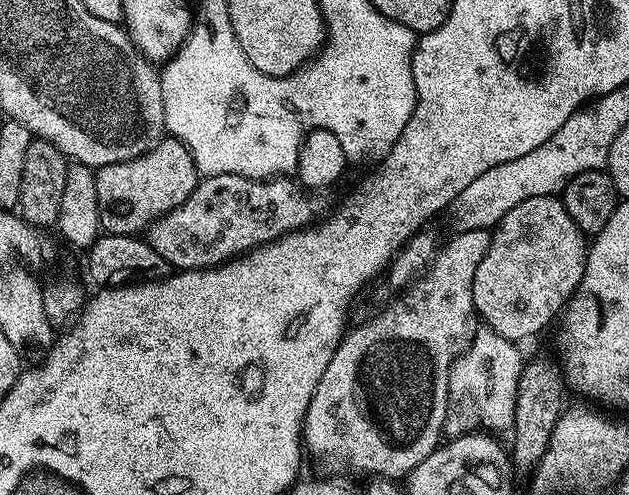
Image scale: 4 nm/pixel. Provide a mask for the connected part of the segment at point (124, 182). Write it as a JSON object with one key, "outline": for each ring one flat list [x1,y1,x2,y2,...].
{"outline":[[164,137,141,157,110,163,95,171,99,226,109,235,134,235,147,228,165,213,177,209,193,193,201,176,183,143]]}

